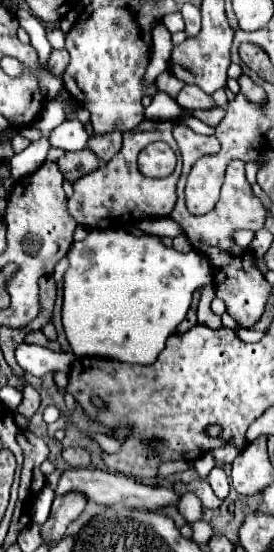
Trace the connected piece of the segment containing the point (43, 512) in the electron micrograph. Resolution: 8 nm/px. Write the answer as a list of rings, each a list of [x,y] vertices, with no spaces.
[[[45,486],[39,494],[37,494],[37,498],[35,498],[35,504],[33,504],[33,522],[35,524],[45,524],[47,522],[47,518],[49,518],[49,510],[51,510],[51,502],[53,502],[53,496],[55,496],[55,492],[49,488],[49,486]]]

